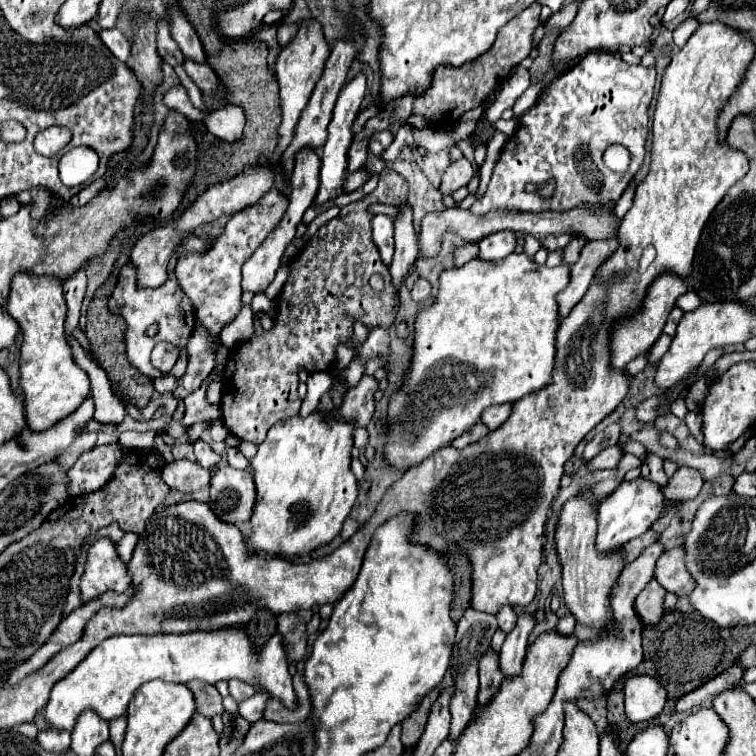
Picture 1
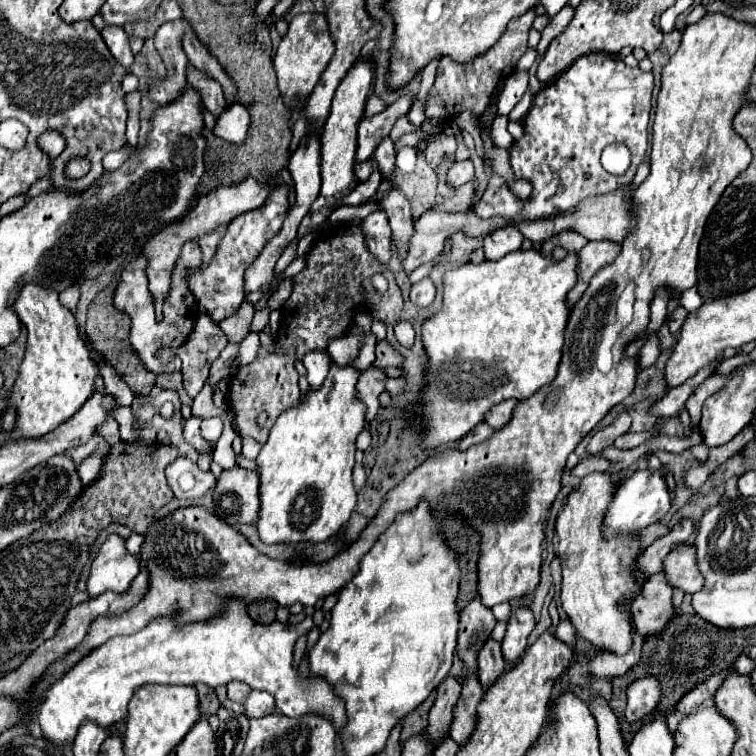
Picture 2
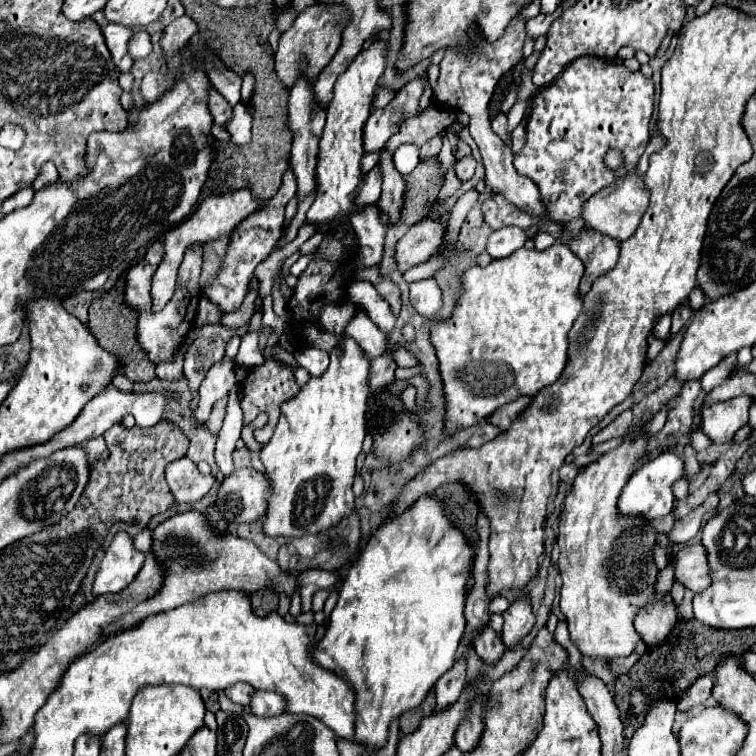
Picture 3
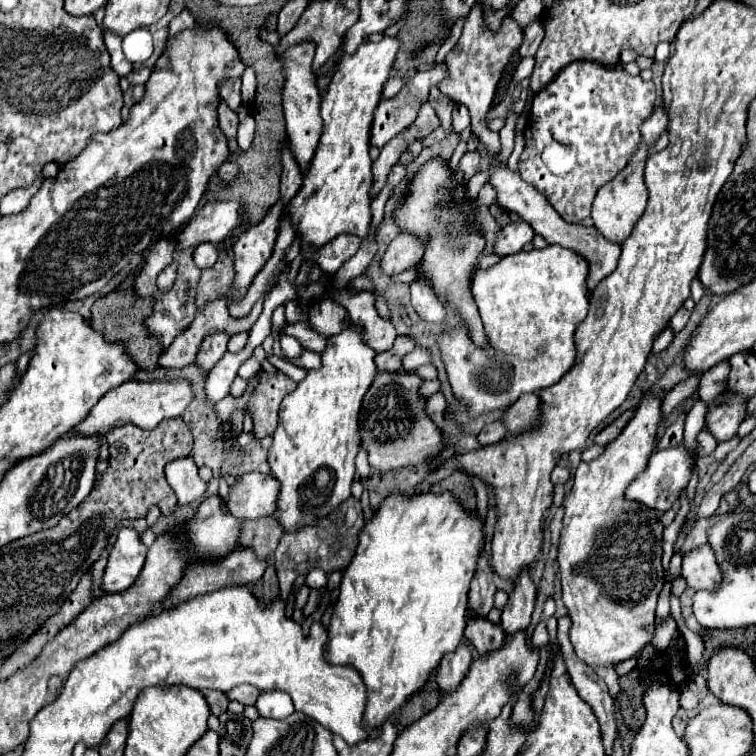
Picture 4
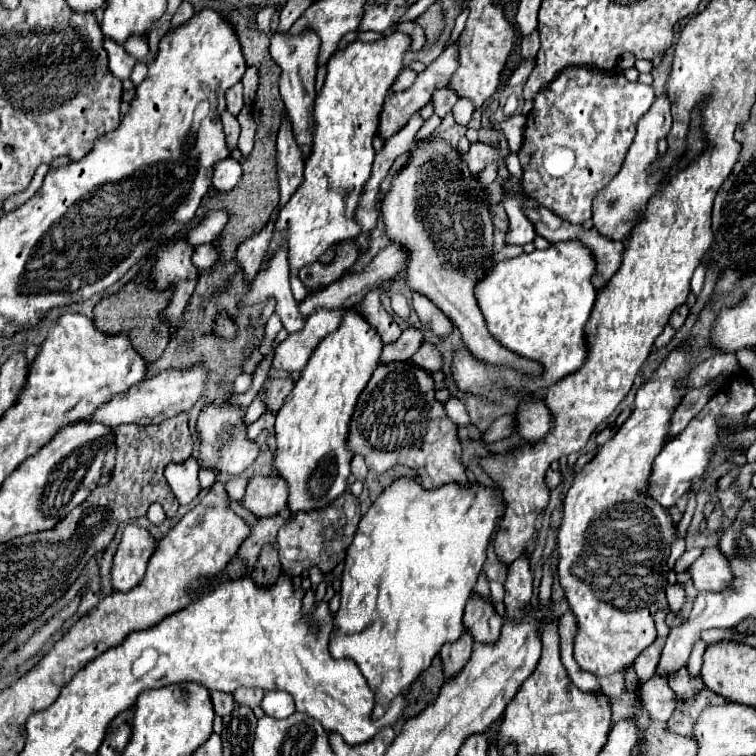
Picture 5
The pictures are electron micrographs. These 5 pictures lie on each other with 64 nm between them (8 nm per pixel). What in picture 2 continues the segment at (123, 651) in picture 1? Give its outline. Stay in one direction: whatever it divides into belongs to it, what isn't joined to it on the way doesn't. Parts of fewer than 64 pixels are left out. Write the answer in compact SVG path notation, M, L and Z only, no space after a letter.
M232 610L232 614L224 614L216 622L192 622L176 628L172 618L156 618L134 634L106 640L54 682L38 712L42 734L54 746L62 748L74 742L78 726L86 718L100 722L104 728L122 722L134 690L148 682L190 686L202 682L216 688L232 680L272 694L276 708L290 718L314 712L328 718L336 728L342 728L346 720L344 704L338 702L332 688L322 678L302 680L292 666L292 648L302 634L306 634L304 626L284 626L280 622L256 626L246 610Z

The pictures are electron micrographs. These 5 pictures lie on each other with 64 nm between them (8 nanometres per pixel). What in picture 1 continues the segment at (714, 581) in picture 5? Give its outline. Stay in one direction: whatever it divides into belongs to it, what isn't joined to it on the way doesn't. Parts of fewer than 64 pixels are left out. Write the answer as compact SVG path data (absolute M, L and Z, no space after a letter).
M672 548L664 550L656 560L654 578L666 592L674 592L676 596L686 596L692 592L692 578L688 578L688 570L684 570L684 550Z

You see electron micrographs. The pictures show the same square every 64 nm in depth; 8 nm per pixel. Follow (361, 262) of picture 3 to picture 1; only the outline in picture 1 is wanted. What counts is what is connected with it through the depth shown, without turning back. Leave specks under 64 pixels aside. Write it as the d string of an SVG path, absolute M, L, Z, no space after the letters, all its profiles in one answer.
M376 214L372 220L372 232L374 244L378 246L382 260L390 266L394 254L394 220L384 214Z

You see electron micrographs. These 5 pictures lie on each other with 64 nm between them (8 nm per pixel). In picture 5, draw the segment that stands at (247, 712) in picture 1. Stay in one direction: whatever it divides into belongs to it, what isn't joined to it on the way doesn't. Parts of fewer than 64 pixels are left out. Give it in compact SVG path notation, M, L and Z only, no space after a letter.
M280 690L266 692L262 702L260 702L260 708L264 710L266 716L272 716L272 718L288 718L296 710L294 702L292 702L292 696L284 694Z

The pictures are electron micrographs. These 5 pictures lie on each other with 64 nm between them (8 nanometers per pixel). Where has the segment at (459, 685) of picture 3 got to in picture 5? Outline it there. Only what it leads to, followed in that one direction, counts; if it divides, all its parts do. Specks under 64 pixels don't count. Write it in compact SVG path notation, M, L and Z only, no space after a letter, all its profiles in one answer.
M464 632L460 636L460 642L452 644L452 646L444 646L440 650L440 660L442 660L442 668L444 668L444 676L446 680L448 678L454 678L468 662L470 654L472 654L472 636L468 632Z

